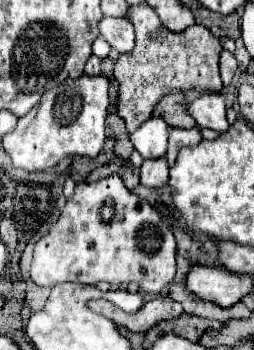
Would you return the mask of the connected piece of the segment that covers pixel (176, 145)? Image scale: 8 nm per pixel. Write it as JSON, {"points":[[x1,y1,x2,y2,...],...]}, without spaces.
{"points":[[172,128,170,130,170,140,168,140,168,152,166,152,166,160,168,166,174,166,176,156,180,152,182,146,194,146,200,142,200,134,196,128,192,130,182,130,182,128]]}

